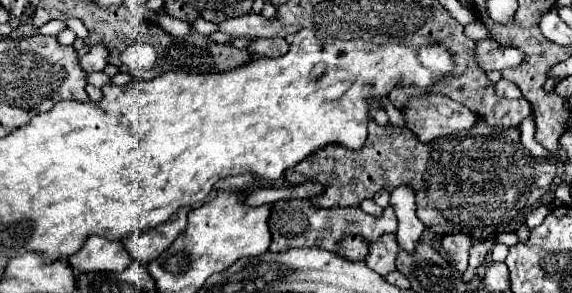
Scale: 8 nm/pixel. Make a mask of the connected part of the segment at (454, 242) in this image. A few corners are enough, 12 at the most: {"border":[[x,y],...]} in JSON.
{"border":[[445,235],[443,249],[459,273],[467,269],[471,239]]}

